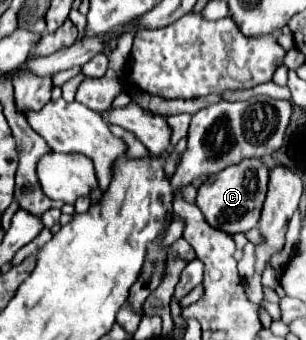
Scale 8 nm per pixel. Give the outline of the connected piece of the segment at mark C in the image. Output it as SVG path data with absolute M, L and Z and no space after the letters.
M261 159L241 161L241 165L231 165L229 169L223 169L221 173L209 177L199 187L197 207L205 213L205 219L209 219L209 225L215 225L217 229L229 235L247 233L259 221L265 193L267 193L267 179L269 179L269 169Z

